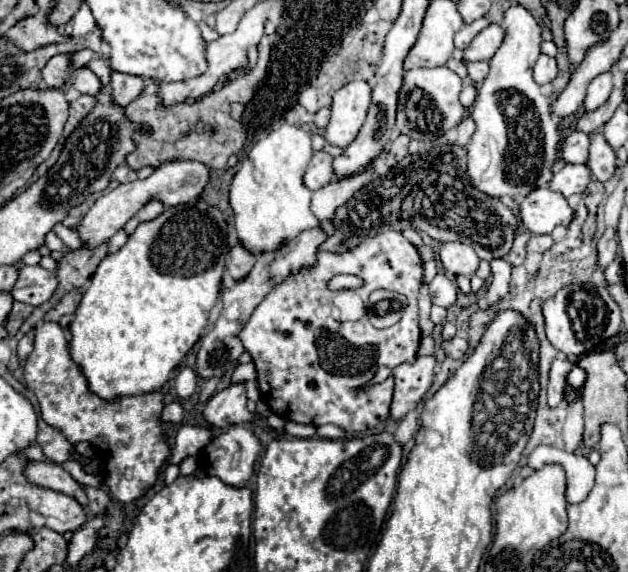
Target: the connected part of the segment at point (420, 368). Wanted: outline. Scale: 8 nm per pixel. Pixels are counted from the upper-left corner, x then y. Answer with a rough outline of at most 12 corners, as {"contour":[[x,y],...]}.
{"contour":[[434,356],[392,370],[390,406],[400,420],[432,386]]}

